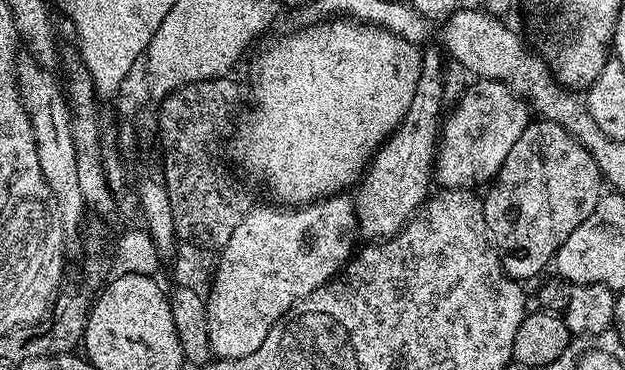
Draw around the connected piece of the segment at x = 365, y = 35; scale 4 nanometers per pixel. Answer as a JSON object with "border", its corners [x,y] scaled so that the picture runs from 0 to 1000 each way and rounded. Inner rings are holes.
{"border":[[[554,43],[496,68],[502,70],[474,84],[466,103],[445,103],[414,141],[406,168],[406,222],[413,230],[406,300],[394,330],[379,332],[373,365],[382,454],[421,492],[438,532],[434,538],[458,562],[482,562],[510,535],[546,527],[584,473],[605,397],[646,324],[675,192],[674,132],[624,81]]]}

